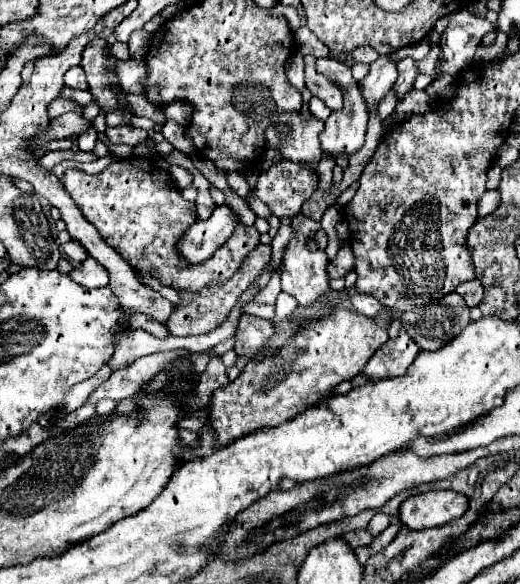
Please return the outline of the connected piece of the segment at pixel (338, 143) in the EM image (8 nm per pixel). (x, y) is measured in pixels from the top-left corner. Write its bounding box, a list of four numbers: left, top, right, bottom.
[317,57,369,157]

